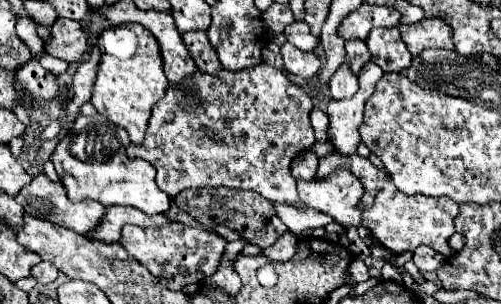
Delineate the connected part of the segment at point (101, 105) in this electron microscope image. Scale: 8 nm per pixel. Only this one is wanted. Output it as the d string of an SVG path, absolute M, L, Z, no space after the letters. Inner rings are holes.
M137 23L109 27L99 33L97 47L101 53L97 79L93 85L91 105L97 113L105 115L113 123L127 129L131 143L143 143L143 135L147 129L147 121L151 117L151 107L163 99L169 79L163 73L163 61L159 55L159 45L155 37ZM133 39L135 39L135 53L133 53Z

